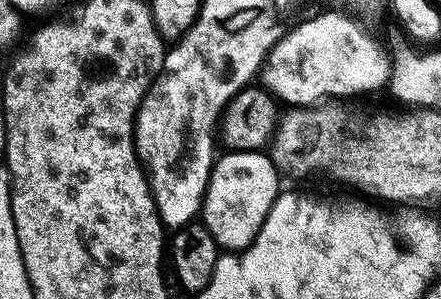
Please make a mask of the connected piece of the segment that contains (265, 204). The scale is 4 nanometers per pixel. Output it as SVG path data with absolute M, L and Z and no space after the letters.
M229 151L214 162L200 218L211 237L215 237L218 248L236 253L253 244L278 197L277 179L279 172L276 165L268 154L261 151Z

